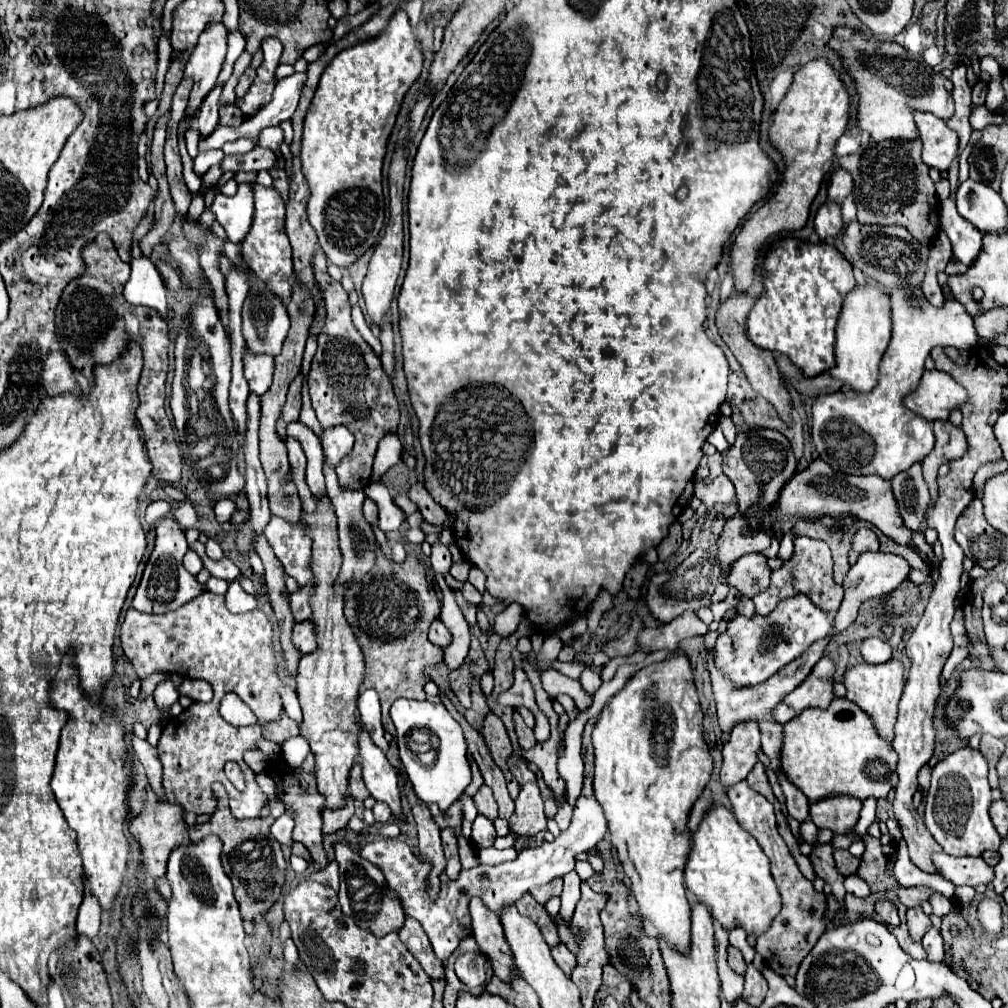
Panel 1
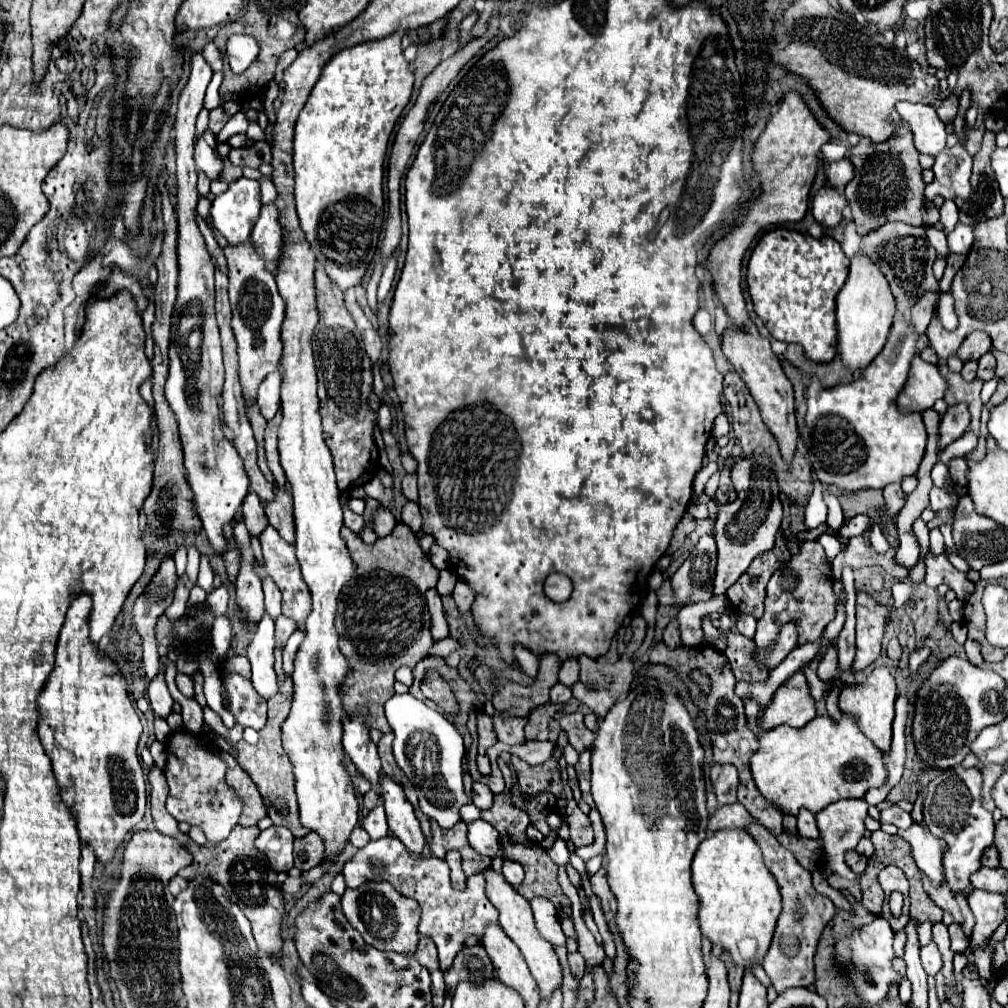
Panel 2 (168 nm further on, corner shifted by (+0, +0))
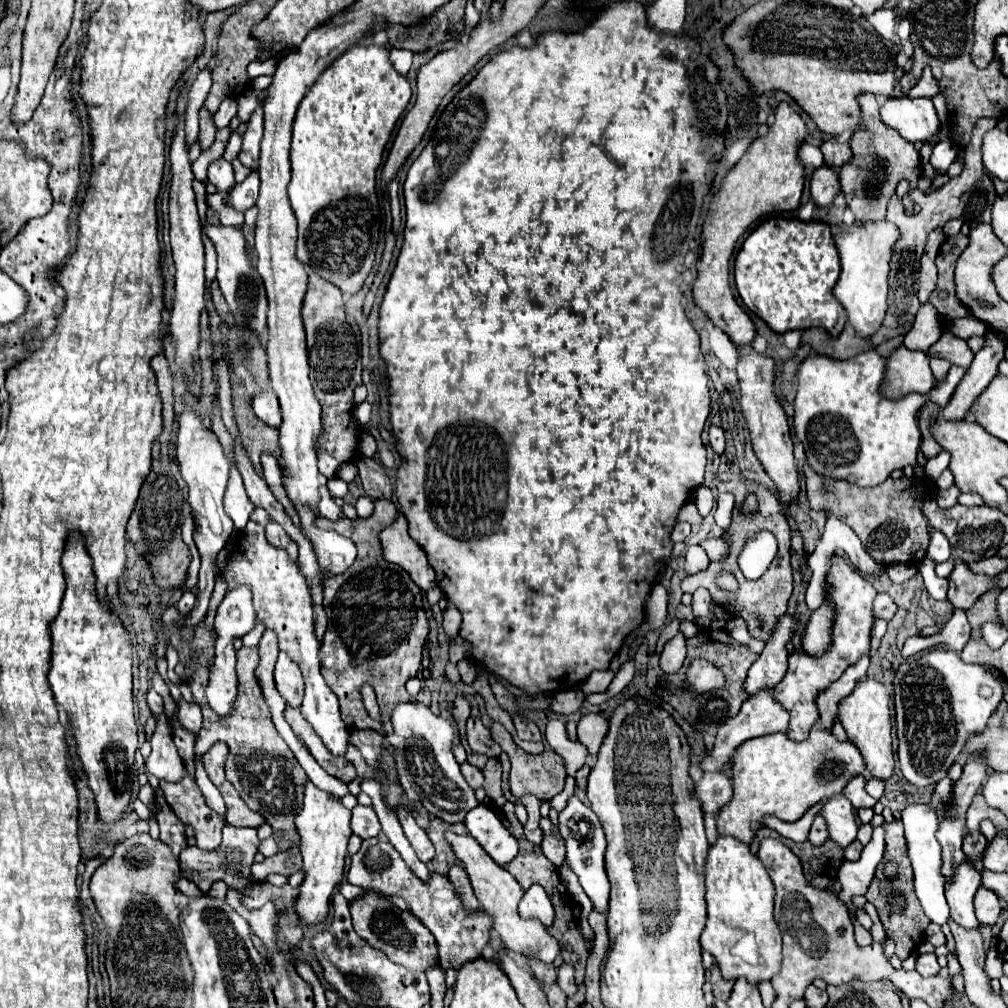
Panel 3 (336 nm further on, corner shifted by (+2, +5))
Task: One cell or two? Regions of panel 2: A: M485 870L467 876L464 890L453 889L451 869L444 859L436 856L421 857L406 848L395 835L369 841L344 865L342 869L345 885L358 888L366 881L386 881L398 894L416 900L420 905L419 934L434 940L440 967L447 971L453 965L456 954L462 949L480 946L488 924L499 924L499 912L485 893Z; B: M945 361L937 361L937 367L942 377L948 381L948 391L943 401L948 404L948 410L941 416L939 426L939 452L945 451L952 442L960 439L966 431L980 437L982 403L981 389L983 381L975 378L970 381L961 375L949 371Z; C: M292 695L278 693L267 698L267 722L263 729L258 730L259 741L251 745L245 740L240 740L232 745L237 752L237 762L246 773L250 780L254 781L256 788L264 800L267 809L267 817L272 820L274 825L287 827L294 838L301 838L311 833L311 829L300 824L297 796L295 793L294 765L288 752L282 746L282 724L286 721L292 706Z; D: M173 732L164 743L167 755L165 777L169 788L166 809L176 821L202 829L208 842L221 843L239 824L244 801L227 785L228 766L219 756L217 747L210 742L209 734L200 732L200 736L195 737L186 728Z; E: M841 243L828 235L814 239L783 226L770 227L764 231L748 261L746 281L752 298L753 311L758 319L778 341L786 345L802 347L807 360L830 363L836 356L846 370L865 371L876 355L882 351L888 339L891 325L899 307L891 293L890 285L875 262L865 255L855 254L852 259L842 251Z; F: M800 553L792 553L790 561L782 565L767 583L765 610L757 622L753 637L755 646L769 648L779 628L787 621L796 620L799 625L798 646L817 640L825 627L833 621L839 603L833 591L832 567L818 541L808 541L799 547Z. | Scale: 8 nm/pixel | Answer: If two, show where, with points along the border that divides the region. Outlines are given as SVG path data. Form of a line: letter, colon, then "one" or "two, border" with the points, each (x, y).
A: one
B: two, border (948, 406), (962, 402), (967, 407), (970, 416), (969, 429)
C: one
D: one
E: two, border (850, 259), (847, 277), (837, 292), (834, 301), (837, 355)
F: one

